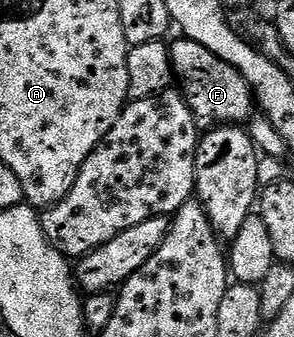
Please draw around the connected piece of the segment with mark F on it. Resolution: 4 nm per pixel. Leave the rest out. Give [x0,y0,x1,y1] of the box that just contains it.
[169,36,257,130]

